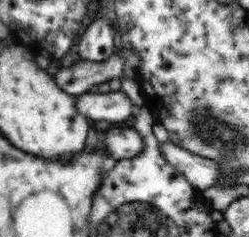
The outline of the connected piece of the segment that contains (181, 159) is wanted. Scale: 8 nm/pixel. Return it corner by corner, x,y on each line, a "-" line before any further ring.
161,143
160,151
162,157
200,191
207,189
207,187
213,187
221,177
221,166
213,159
200,157
187,149
175,146
173,143

